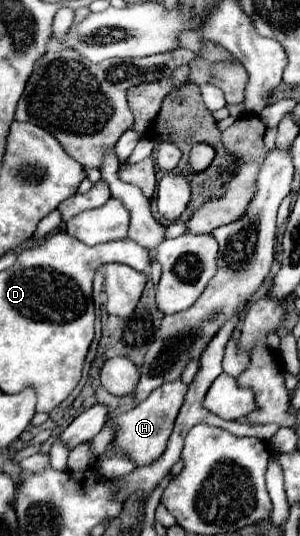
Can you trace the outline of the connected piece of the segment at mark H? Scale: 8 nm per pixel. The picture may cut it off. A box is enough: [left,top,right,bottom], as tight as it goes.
[107,378,189,466]

